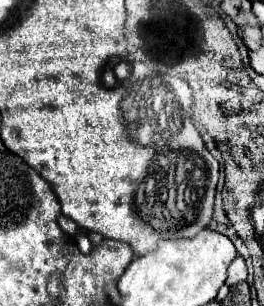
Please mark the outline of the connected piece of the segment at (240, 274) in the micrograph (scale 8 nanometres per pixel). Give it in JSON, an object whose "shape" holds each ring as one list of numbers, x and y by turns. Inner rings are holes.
{"shape":[[238,254,236,260,228,266,228,280,226,280,226,284,228,286,236,286,236,284,240,284,244,280,246,280,246,264,244,264,244,258]]}

